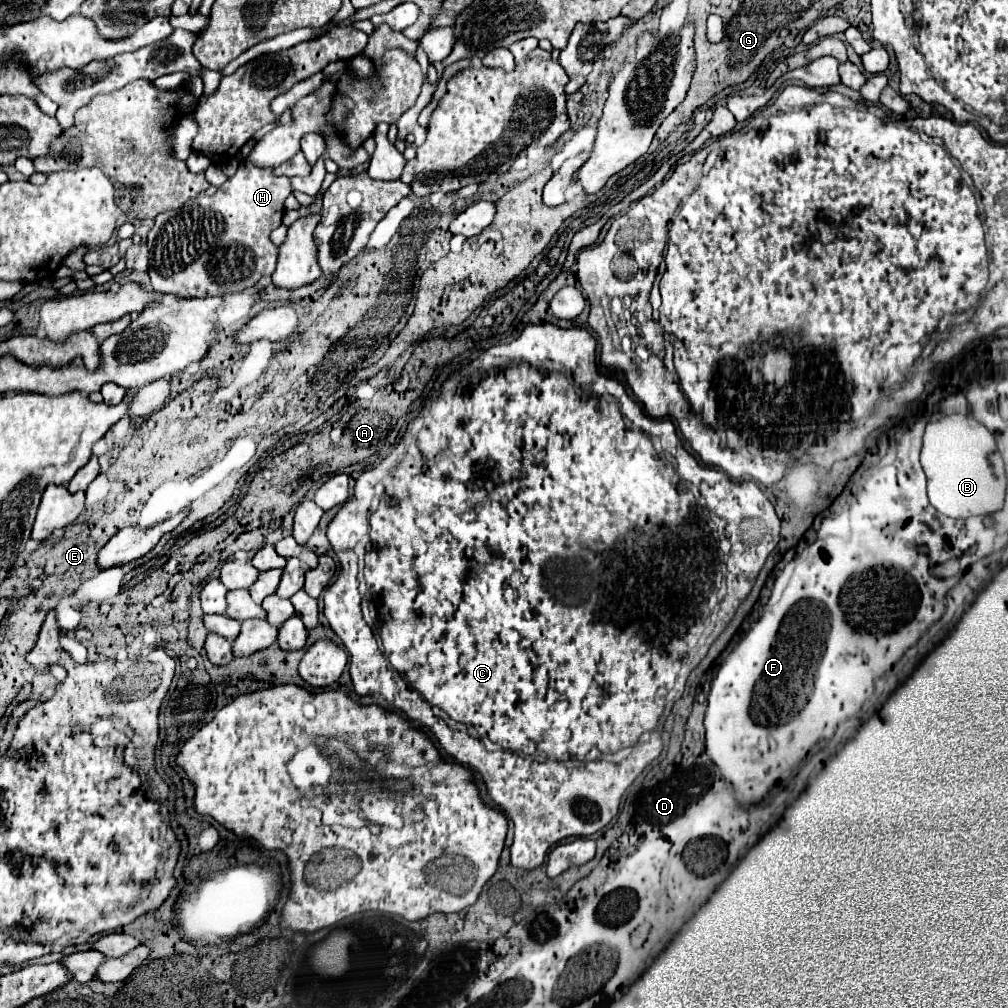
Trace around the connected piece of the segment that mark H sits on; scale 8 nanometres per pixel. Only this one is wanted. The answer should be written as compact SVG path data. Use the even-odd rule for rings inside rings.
M241 161L237 173L227 179L215 195L201 193L187 201L183 209L167 211L155 217L155 225L147 235L149 247L149 277L159 293L173 293L179 297L211 297L223 293L237 293L253 287L261 277L271 275L277 265L279 247L271 241L271 231L281 225L283 201L291 193L287 177L273 175L273 169L259 169L253 161Z

